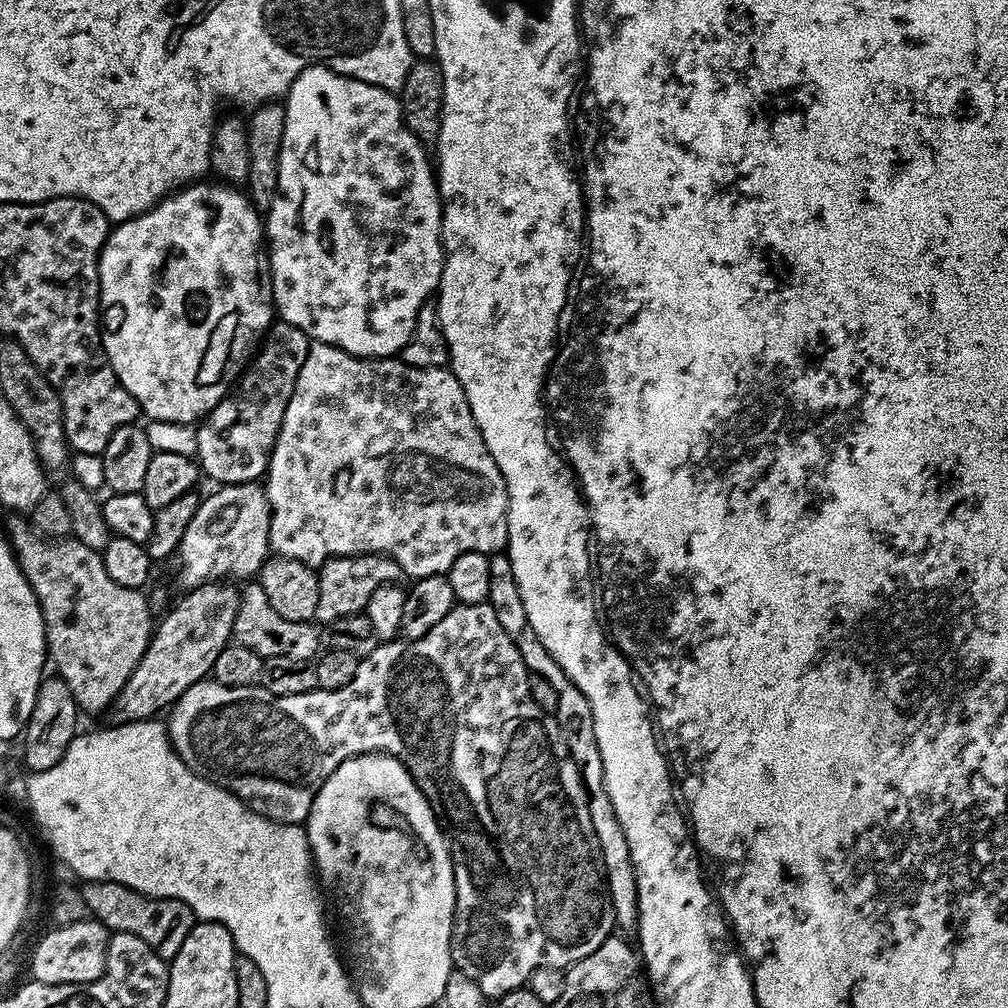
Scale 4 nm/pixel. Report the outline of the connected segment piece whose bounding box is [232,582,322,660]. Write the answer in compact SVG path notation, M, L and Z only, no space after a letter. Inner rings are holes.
M248 582L244 585L246 586L240 592L238 614L234 618L232 627L235 643L246 646L265 658L296 656L299 660L308 660L321 651L321 629L315 623L306 620L290 621L282 618L282 614L278 614L278 610L274 610L274 606L270 606L270 598L266 598L266 590L262 590L259 582Z

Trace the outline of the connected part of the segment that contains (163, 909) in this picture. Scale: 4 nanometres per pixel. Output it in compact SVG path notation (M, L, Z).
M90 880L81 883L79 889L91 919L99 920L108 928L109 933L125 932L133 941L141 940L144 944L160 948L156 950L165 962L171 962L175 958L181 941L194 923L192 911L180 900L147 896L109 880Z

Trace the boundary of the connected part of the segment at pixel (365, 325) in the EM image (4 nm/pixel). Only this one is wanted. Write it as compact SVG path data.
M317 62L303 68L286 93L284 129L278 164L278 186L276 197L266 209L266 240L270 245L270 255L266 263L270 269L272 281L272 303L279 319L285 320L290 326L298 326L298 330L308 335L309 341L332 344L351 356L392 358L403 353L416 328L420 309L429 303L428 295L431 292L433 295L440 287L440 275L444 269L446 255L440 239L442 197L433 165L432 168L428 165L428 156L420 145L423 144L421 137L415 136L406 126L399 99L387 88L379 88L373 84L355 80L351 74L339 76L338 73L324 67L328 66Z

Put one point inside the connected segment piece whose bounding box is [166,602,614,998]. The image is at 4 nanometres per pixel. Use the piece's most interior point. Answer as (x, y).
(454, 706)

